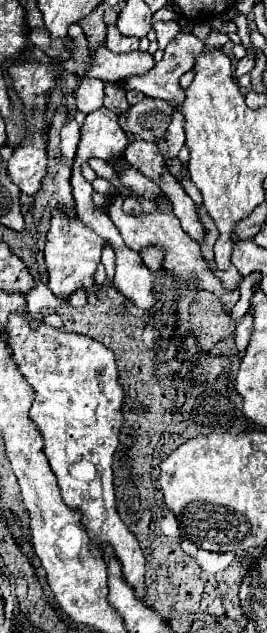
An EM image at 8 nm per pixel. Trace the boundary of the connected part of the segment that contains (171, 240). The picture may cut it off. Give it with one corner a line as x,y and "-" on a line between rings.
120,195
112,201
110,205
110,219
114,221
114,225
120,229
122,233
122,239
126,246
130,249
134,249
136,252
140,252
141,248
147,247
151,244
158,245
164,250
164,267
168,271
174,273
176,279
182,279
182,281
188,281
192,277
198,279
200,287
202,289
208,289
212,293
216,293
222,301
222,305
226,307
226,311
230,311
236,301
240,299
240,293
238,291
224,291
222,289
222,283
218,283
218,279
214,277
214,273
206,267
204,259
202,259
202,253
198,249
198,243
194,239
188,239
188,235
184,235
182,227
180,227
180,221
176,219
174,211
172,209
164,209
164,205
170,205
170,201
162,195
156,197
154,201
154,211
152,213
142,213
142,215
128,215
122,211
122,203
120,203

